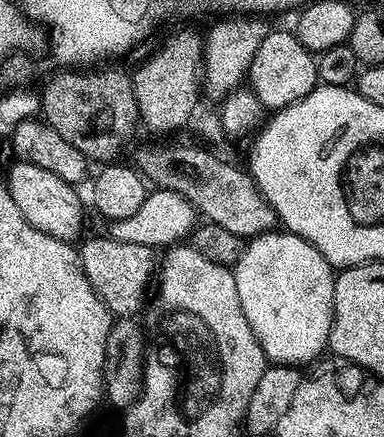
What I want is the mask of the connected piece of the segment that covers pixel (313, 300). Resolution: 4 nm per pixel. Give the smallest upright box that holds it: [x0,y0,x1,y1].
[233,232,335,367]

